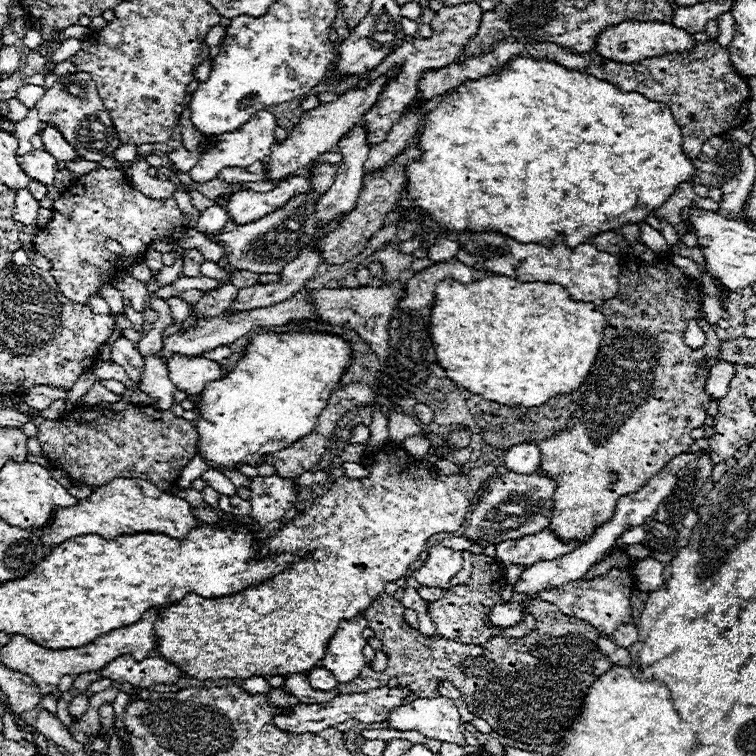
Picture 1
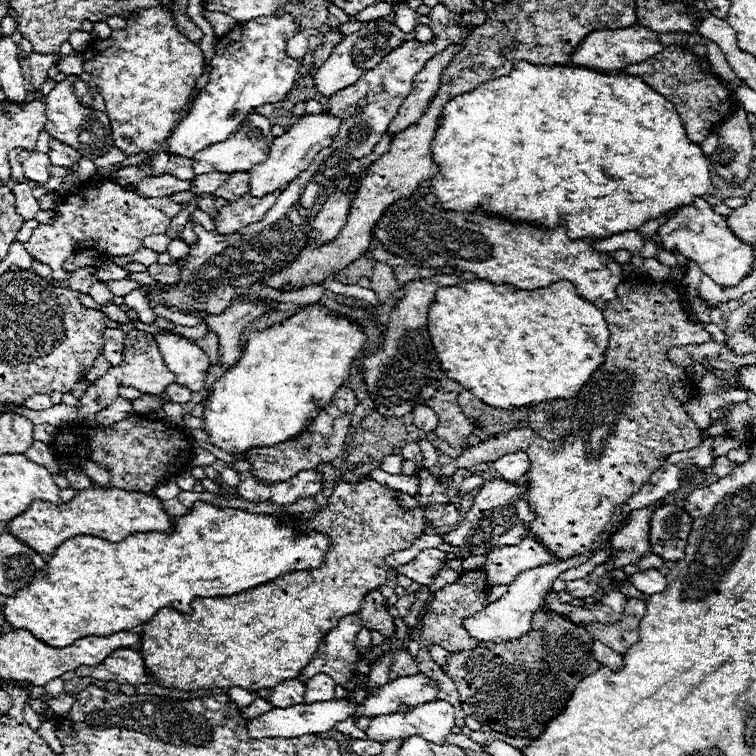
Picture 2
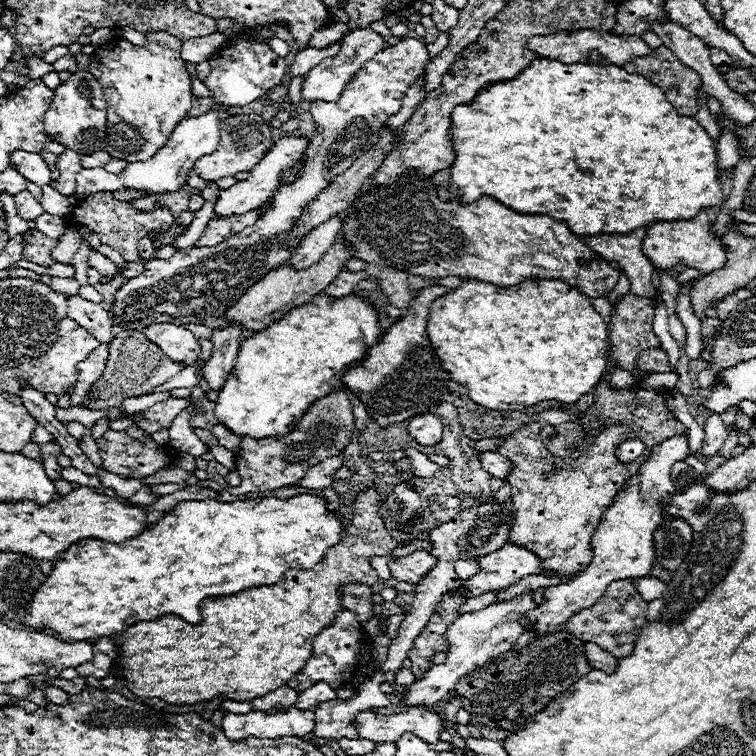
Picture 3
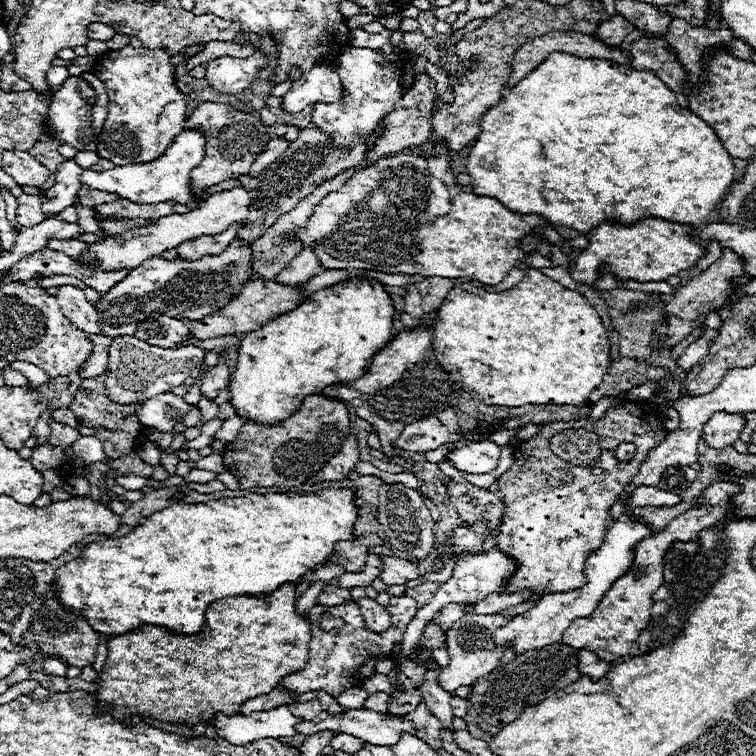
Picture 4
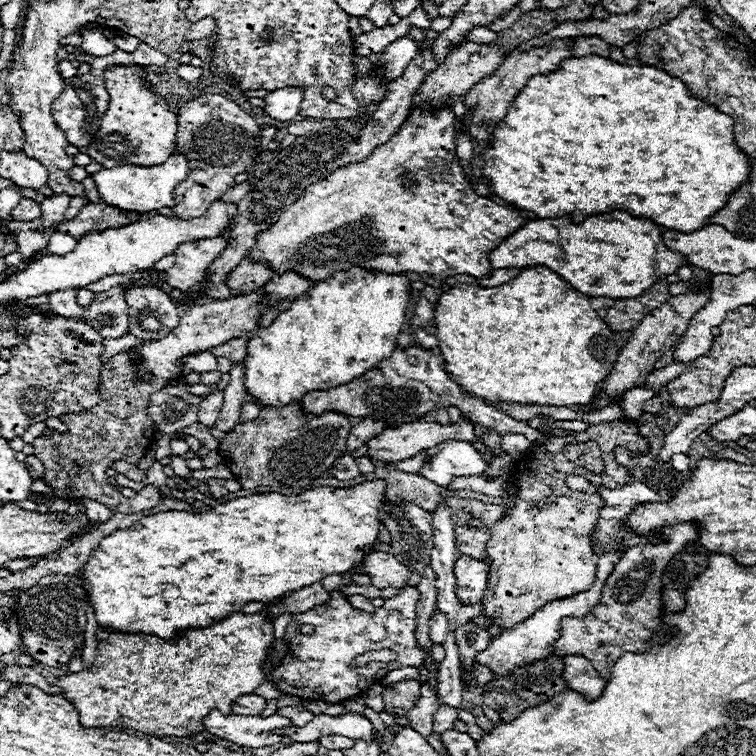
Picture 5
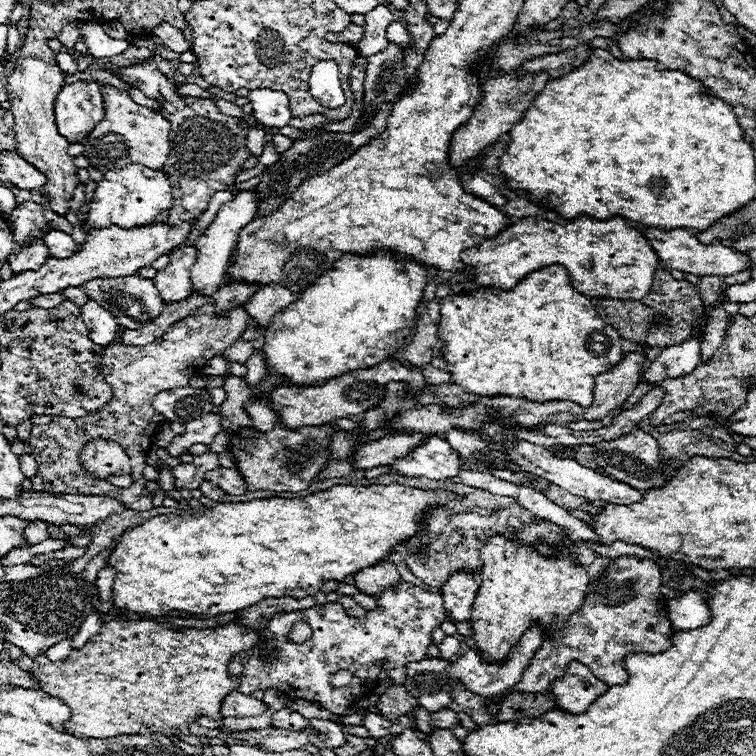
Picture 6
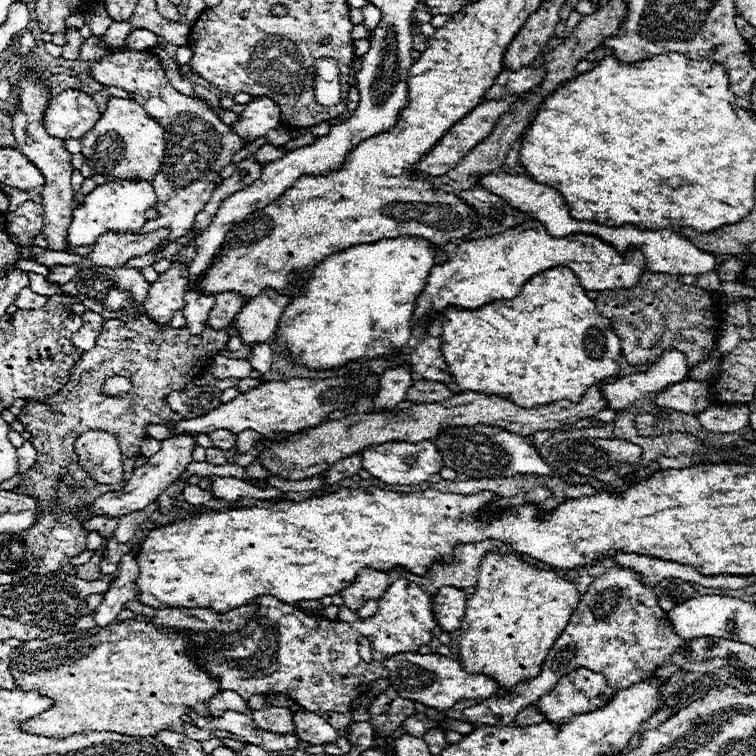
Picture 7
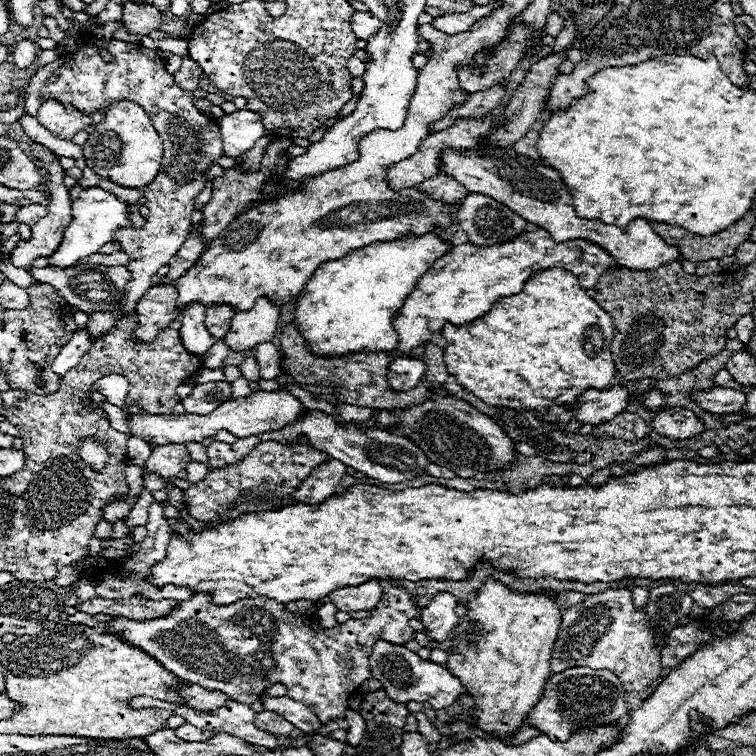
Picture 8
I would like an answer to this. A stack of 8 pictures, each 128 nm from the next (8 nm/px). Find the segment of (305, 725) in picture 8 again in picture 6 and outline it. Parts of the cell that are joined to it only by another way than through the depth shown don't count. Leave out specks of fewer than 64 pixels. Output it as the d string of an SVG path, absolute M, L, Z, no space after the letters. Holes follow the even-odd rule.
M314 718L310 722L310 728L316 728L320 732L318 736L310 736L310 744L318 746L318 748L340 748L346 742L346 736L336 722Z

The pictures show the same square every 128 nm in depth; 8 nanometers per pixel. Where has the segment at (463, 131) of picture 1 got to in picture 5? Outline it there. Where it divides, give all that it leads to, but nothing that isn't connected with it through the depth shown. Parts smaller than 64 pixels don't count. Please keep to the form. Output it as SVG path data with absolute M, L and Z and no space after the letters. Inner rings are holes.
M596 54L582 56L582 58L564 58L554 72L532 76L532 80L528 80L528 84L520 90L518 98L510 106L510 112L494 128L484 152L480 154L480 174L490 182L490 190L494 196L516 206L518 210L530 210L538 218L570 216L572 222L582 222L588 216L622 210L634 218L652 220L658 226L664 226L668 230L698 230L700 226L706 224L708 216L712 216L720 208L724 208L732 190L736 190L740 184L744 184L750 174L750 164L746 162L746 156L734 144L732 126L734 126L734 120L730 116L718 112L716 108L708 106L702 100L692 98L682 80L672 78L670 74L666 74L654 66L618 64L614 60L608 60L608 58L602 58Z

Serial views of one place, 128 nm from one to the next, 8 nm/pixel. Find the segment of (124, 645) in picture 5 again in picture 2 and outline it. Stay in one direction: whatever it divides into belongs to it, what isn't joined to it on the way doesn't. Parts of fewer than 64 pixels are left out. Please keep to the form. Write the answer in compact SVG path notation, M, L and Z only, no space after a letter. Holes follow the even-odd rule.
M362 480L358 484L338 484L328 498L328 504L300 524L300 532L316 530L330 536L328 554L320 568L284 574L268 584L244 590L226 598L194 598L192 612L182 614L174 608L162 608L152 620L142 624L142 658L146 670L154 676L154 682L166 688L198 690L198 688L246 688L262 690L272 688L284 680L298 678L300 670L314 658L322 638L336 628L336 622L348 614L356 614L364 596L384 586L390 576L390 568L384 558L408 550L416 538L422 536L426 524L446 526L458 524L460 504L428 504L418 508L402 506L400 494L380 486L374 480Z

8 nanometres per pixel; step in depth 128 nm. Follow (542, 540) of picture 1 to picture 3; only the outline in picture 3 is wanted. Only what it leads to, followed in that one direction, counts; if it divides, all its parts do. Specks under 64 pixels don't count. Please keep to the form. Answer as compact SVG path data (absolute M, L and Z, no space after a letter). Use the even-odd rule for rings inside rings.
M506 544L504 548L482 556L478 564L480 572L470 580L462 580L462 584L454 588L456 592L466 592L466 596L472 598L490 590L504 590L516 584L520 578L538 574L542 570L540 558L528 548L516 544Z

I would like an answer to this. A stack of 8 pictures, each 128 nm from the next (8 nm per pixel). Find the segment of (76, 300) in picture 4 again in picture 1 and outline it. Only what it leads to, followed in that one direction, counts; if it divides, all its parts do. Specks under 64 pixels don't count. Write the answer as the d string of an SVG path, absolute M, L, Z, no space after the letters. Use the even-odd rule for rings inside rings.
M118 338L118 342L112 344L112 360L110 362L120 364L126 370L126 374L132 378L132 382L134 384L139 383L143 369L143 359L136 352L132 342L122 344L122 338Z

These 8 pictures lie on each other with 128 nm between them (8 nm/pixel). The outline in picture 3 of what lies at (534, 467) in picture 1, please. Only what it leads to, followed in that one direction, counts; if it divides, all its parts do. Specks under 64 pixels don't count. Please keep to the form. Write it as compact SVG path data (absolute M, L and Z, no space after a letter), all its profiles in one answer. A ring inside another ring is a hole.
M478 452L478 458L480 458L480 462L488 474L492 474L494 478L506 480L506 474L510 472L510 460L508 458L504 458L498 452Z

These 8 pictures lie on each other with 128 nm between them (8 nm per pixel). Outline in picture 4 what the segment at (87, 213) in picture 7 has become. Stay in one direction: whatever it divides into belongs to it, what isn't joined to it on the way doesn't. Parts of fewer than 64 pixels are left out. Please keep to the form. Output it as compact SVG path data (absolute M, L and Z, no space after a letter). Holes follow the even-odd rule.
M182 130L174 140L172 146L168 146L166 154L146 162L146 164L126 164L126 166L116 166L106 172L96 172L86 168L80 176L80 182L86 184L92 190L102 190L102 192L116 192L120 198L126 198L136 204L158 204L166 200L174 200L178 204L192 204L194 194L190 188L190 172L196 164L202 162L206 154L206 136L202 130Z

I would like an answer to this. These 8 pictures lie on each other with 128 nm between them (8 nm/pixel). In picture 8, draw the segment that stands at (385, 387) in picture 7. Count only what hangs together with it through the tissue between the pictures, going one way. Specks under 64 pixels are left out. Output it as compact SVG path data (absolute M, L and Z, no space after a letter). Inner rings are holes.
M394 358L388 364L388 384L392 390L412 390L420 384L426 372L426 364L422 360L410 358Z

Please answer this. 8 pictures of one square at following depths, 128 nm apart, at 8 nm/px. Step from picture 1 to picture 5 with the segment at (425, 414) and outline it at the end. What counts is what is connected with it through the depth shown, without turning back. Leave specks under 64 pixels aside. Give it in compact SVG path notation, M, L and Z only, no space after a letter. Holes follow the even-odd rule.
M460 418L456 424L450 426L442 426L438 422L410 422L404 424L400 428L386 428L382 434L378 434L376 438L368 440L368 456L376 458L376 460L386 460L386 462L400 462L406 458L412 458L418 452L424 452L440 442L446 440L468 440L468 442L482 442L476 434L474 434L474 426L470 422L466 422L464 418Z

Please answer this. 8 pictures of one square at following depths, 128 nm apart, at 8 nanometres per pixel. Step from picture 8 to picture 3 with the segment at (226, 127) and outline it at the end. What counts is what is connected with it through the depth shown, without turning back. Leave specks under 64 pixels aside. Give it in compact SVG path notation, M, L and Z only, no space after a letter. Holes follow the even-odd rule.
M362 28L356 30L354 34L346 36L346 40L340 44L340 54L324 58L318 66L314 66L308 74L306 74L306 82L302 84L302 98L314 102L314 100L324 100L324 102L336 102L336 98L340 98L344 86L354 78L356 70L360 70L360 66L368 60L372 60L380 50L388 48L388 44L382 40L382 36L370 28Z

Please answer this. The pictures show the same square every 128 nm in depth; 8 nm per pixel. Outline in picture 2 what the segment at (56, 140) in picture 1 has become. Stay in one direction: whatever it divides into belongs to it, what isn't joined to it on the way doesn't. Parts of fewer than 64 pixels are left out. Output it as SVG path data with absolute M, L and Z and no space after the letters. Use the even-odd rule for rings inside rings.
M50 138L48 146L50 146L50 152L48 152L50 160L56 166L74 166L82 158L76 150L72 150L70 146L64 146L62 142L56 142L54 138Z

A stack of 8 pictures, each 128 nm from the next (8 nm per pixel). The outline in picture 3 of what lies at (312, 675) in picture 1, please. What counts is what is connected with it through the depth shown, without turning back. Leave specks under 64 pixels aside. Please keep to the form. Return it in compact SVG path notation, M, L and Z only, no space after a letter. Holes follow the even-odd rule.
M318 682L318 684L310 686L308 690L302 690L300 698L298 698L298 702L294 706L300 708L300 710L310 710L312 706L318 706L318 704L334 700L334 698L336 698L336 692L330 688L330 684Z

